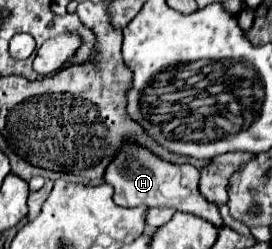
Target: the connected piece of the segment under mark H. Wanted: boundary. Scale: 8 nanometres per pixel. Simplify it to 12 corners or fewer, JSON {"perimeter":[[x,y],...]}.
{"perimeter":[[125,145],[105,181],[121,207],[169,207],[223,225],[199,169]]}

